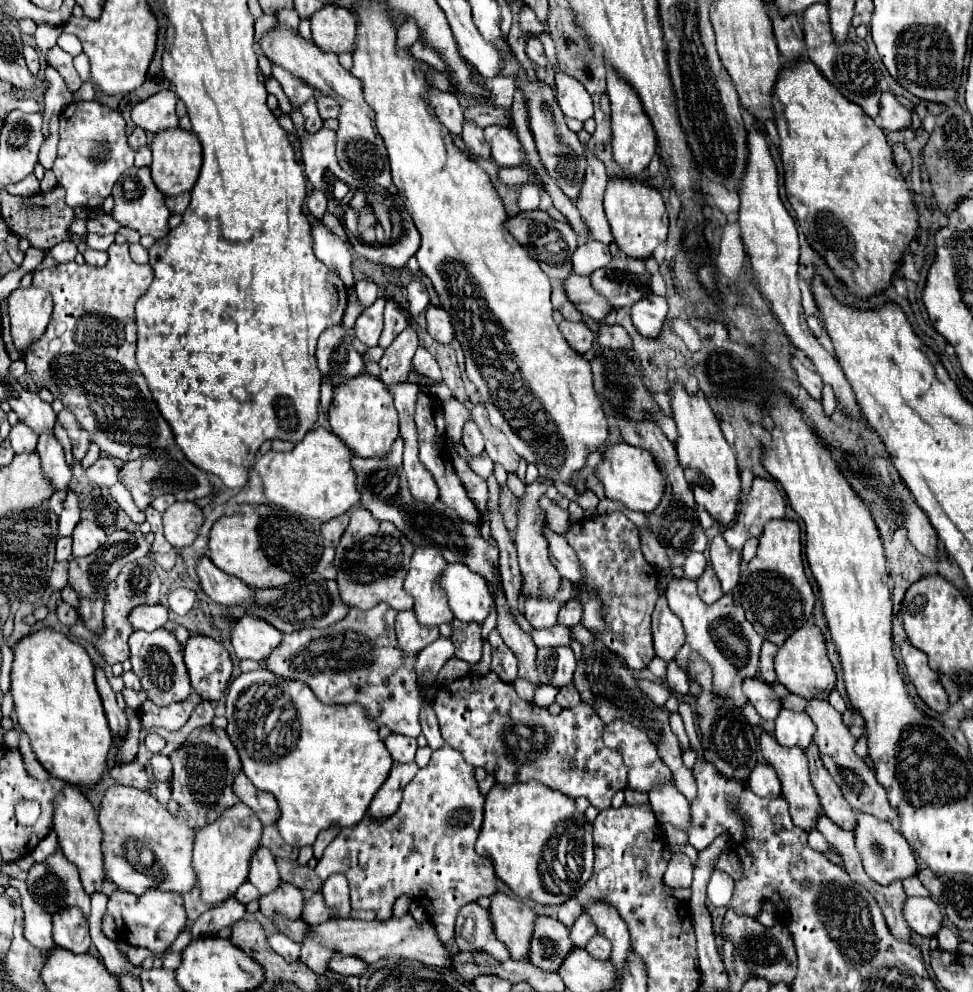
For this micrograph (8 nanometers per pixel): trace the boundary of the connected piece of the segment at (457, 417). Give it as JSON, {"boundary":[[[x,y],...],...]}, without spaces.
{"boundary":[[[452,399],[450,403],[444,403],[444,413],[448,419],[446,435],[454,439],[462,439],[462,425],[470,419],[470,411],[464,409],[464,405],[458,399]]]}

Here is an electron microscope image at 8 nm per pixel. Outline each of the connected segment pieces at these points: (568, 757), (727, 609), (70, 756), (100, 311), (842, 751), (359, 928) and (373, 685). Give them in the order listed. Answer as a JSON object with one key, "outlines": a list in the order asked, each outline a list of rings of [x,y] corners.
{"outlines":[[[[490,671],[488,675],[474,673],[474,675],[464,675],[460,679],[442,683],[434,697],[434,711],[444,741],[460,749],[470,765],[482,767],[488,773],[492,773],[498,785],[510,787],[514,783],[534,779],[574,799],[586,797],[590,805],[598,811],[610,809],[614,793],[626,787],[624,761],[620,759],[620,753],[604,747],[600,739],[600,727],[604,723],[600,721],[596,711],[592,711],[592,707],[588,707],[586,703],[580,703],[570,709],[562,709],[560,715],[552,717],[546,709],[520,699],[514,691],[514,685],[504,683],[494,671]]],[[[674,577],[666,587],[666,599],[668,599],[668,607],[672,609],[672,613],[678,615],[680,621],[684,623],[684,633],[686,633],[686,641],[680,647],[678,655],[674,657],[676,663],[688,673],[690,655],[692,653],[700,655],[712,667],[714,699],[726,695],[736,707],[742,707],[746,699],[744,699],[744,693],[740,691],[740,683],[744,681],[744,677],[756,675],[758,653],[762,647],[760,635],[754,631],[752,623],[744,617],[742,607],[734,605],[732,595],[724,595],[712,605],[704,603],[696,593],[696,581],[688,577],[680,577],[680,579]]],[[[44,627],[36,633],[22,637],[16,643],[10,675],[12,675],[12,699],[14,699],[18,725],[30,737],[30,745],[38,761],[44,765],[44,769],[52,777],[58,777],[66,783],[96,785],[106,769],[106,761],[112,745],[112,731],[104,715],[102,699],[94,685],[94,665],[86,649],[70,641],[64,633]]],[[[128,243],[110,245],[110,259],[104,267],[76,265],[74,261],[68,265],[56,265],[50,269],[34,271],[34,287],[40,287],[50,293],[54,301],[54,311],[44,333],[44,345],[52,339],[58,339],[58,359],[26,359],[28,375],[34,377],[36,383],[46,387],[56,399],[64,403],[66,409],[72,411],[76,421],[88,431],[90,441],[96,443],[104,453],[118,457],[122,461],[134,461],[138,455],[146,455],[154,449],[166,449],[174,445],[174,435],[170,433],[170,425],[160,415],[148,385],[138,371],[134,351],[136,351],[136,325],[134,325],[134,305],[140,295],[146,293],[154,279],[150,265],[138,265],[132,261],[128,253]]],[[[808,699],[804,713],[816,723],[816,733],[814,733],[814,743],[820,749],[820,757],[836,785],[842,789],[844,799],[854,811],[874,815],[876,819],[884,819],[890,823],[896,823],[896,811],[892,811],[884,787],[874,777],[874,771],[852,751],[852,745],[856,743],[856,737],[850,735],[846,723],[842,721],[842,713],[836,711],[828,701],[820,699]]],[[[404,915],[400,921],[390,919],[388,923],[380,921],[356,921],[356,919],[340,919],[340,923],[332,923],[328,919],[326,923],[320,923],[320,927],[312,927],[312,935],[302,943],[300,961],[308,965],[314,973],[328,969],[328,959],[332,949],[340,951],[342,955],[358,955],[368,963],[378,963],[386,957],[404,957],[404,959],[416,959],[428,965],[446,967],[450,961],[450,953],[444,949],[444,945],[438,941],[432,923],[426,919],[424,923],[416,923],[410,915]]],[[[378,603],[368,611],[350,609],[344,619],[324,629],[298,629],[298,631],[286,633],[282,637],[282,643],[276,647],[276,651],[272,651],[270,657],[264,659],[266,669],[284,679],[304,681],[314,691],[314,695],[326,705],[356,703],[368,711],[368,717],[378,727],[388,727],[392,733],[418,737],[420,735],[420,721],[418,721],[420,699],[424,699],[424,695],[420,695],[418,683],[414,677],[414,657],[400,659],[400,647],[396,643],[396,633],[394,633],[394,619],[396,619],[396,611],[392,611],[388,603]]]]}

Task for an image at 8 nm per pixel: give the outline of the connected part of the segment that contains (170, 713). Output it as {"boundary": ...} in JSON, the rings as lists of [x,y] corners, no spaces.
{"boundary":[[[192,693],[188,701],[184,701],[184,703],[172,703],[168,707],[158,707],[158,705],[154,705],[148,699],[140,707],[140,719],[142,719],[142,725],[146,729],[166,727],[166,729],[174,731],[174,729],[180,729],[188,721],[192,709],[198,703],[200,703],[200,695],[196,695],[196,693]]]}

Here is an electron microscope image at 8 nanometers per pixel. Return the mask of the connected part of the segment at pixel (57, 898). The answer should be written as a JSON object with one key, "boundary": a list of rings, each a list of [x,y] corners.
{"boundary":[[[58,849],[46,863],[42,865],[34,865],[30,871],[28,871],[28,879],[26,879],[26,885],[30,889],[30,895],[32,899],[50,915],[66,909],[66,907],[80,907],[82,913],[84,913],[84,919],[90,917],[90,895],[84,891],[80,879],[78,879],[78,871],[76,867],[72,867],[72,863],[68,863],[68,859],[62,855],[62,851]]]}

